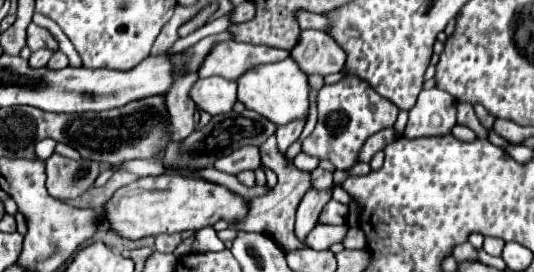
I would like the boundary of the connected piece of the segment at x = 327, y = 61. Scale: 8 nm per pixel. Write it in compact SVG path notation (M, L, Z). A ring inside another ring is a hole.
M317 29L301 31L299 43L291 49L291 57L307 75L339 73L345 65L345 51L333 41L331 35Z

